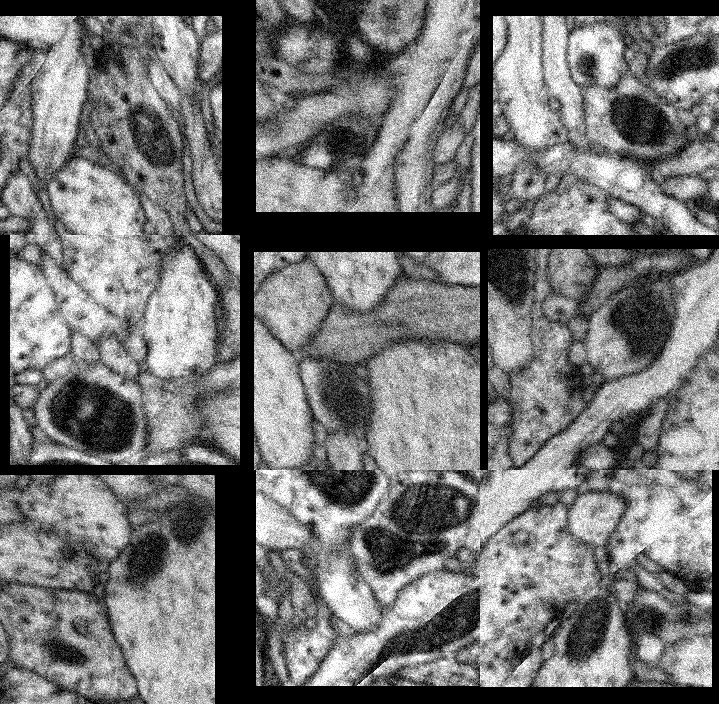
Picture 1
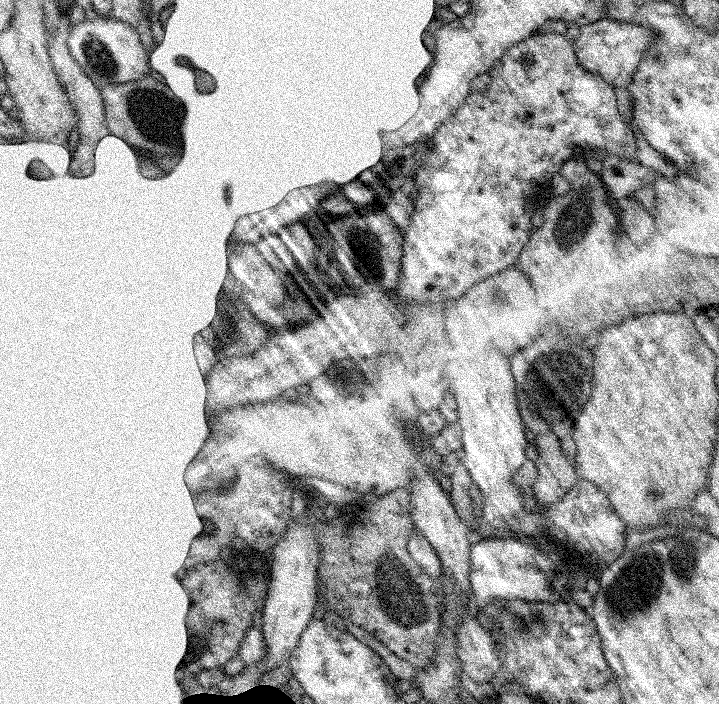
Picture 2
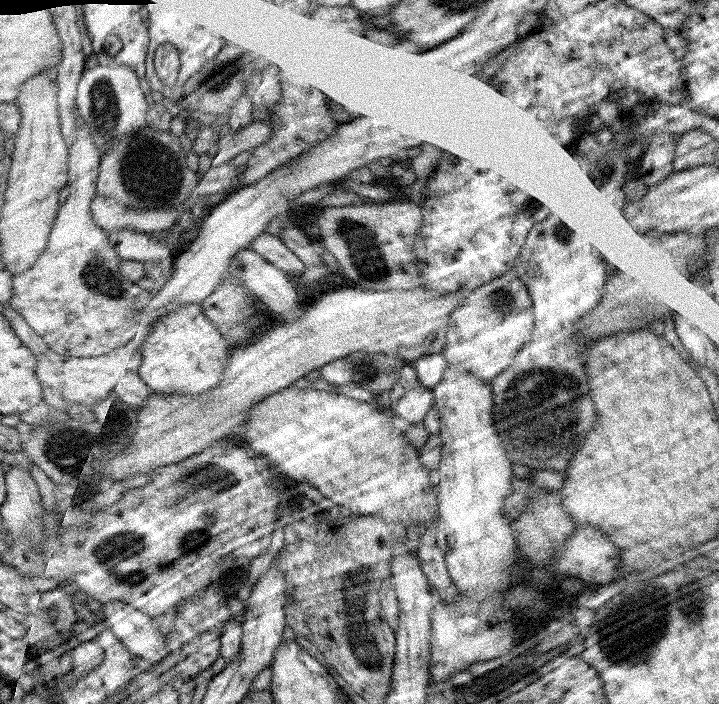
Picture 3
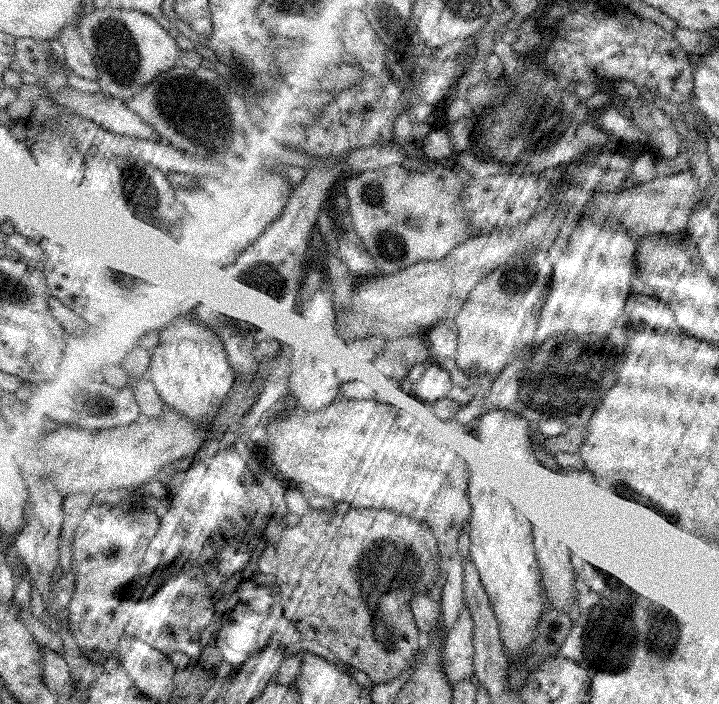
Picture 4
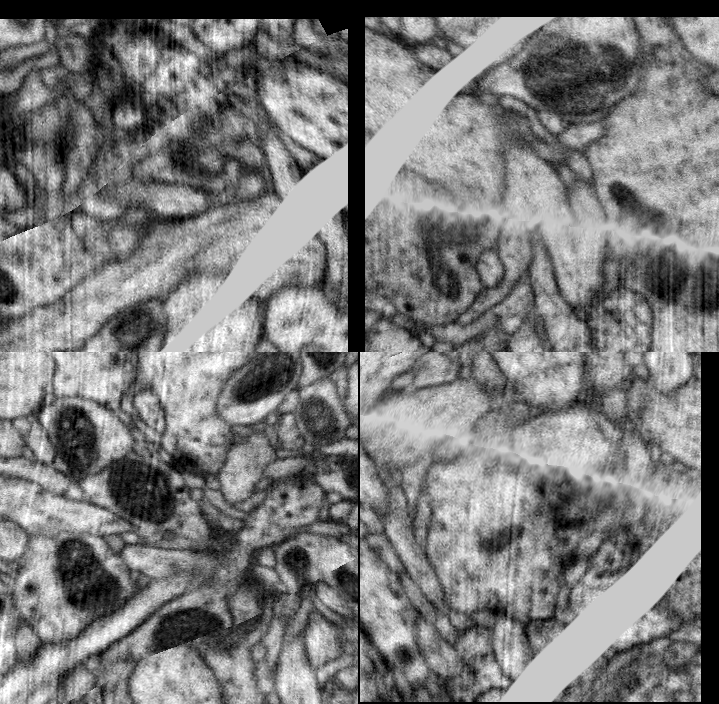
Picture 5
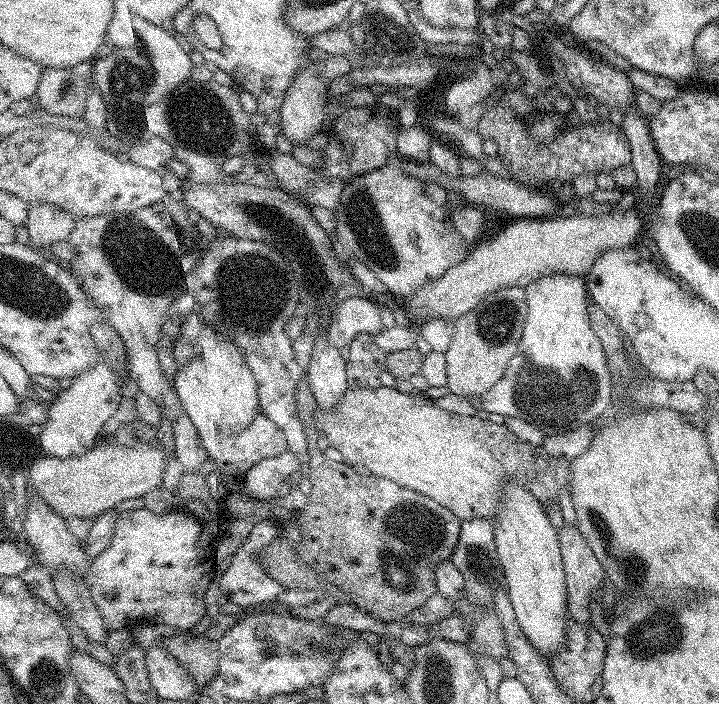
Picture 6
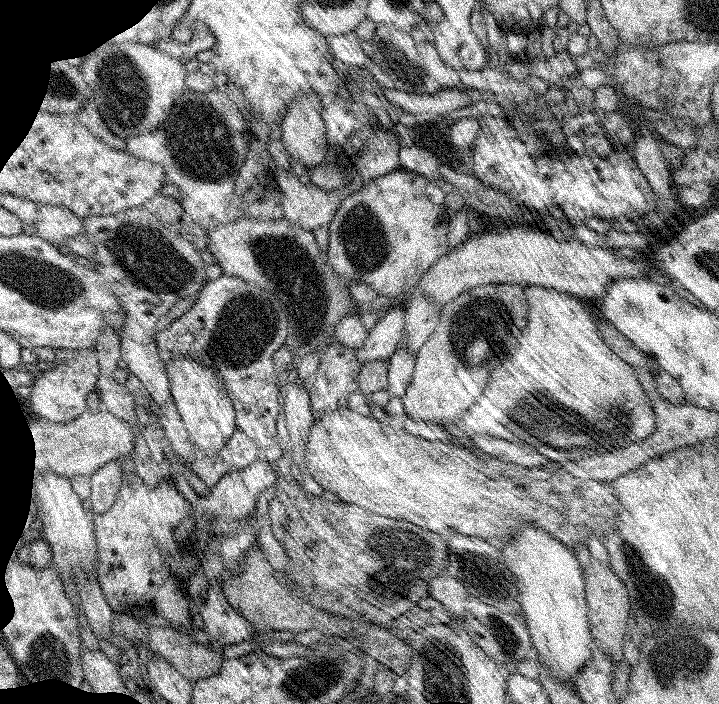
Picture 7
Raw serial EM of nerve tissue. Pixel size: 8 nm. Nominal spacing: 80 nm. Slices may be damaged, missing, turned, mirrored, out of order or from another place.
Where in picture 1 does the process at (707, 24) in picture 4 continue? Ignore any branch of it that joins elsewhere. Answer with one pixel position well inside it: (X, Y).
(595, 517)

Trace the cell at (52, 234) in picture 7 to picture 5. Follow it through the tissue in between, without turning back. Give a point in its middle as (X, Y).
(4, 543)

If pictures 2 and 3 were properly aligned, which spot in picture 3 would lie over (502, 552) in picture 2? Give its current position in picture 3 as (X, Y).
(466, 609)

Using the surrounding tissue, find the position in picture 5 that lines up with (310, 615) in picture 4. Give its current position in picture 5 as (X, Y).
(375, 274)

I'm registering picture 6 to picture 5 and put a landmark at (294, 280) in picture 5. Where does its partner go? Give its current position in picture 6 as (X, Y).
(616, 251)

